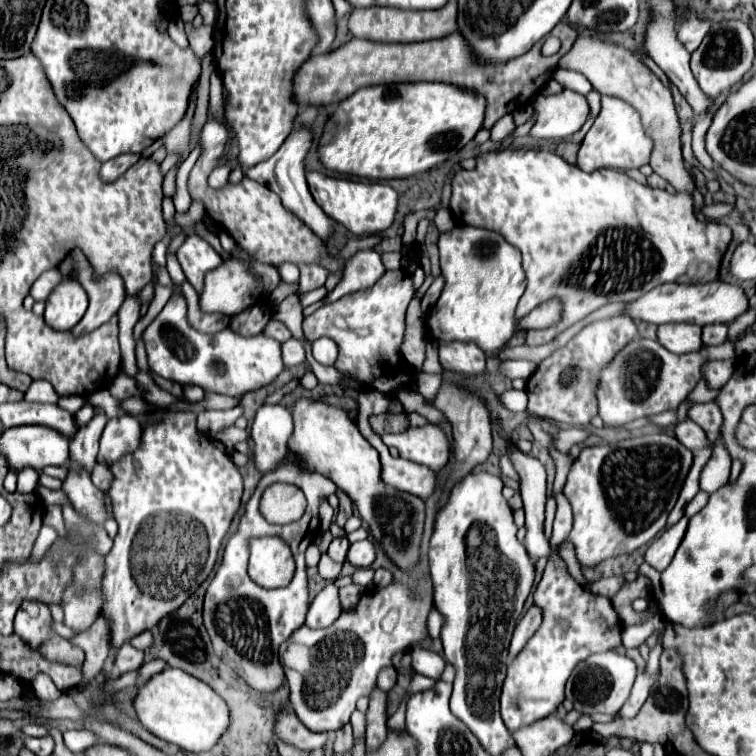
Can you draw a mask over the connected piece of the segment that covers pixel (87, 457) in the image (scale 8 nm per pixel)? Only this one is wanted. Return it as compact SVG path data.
M94 407L94 417L86 425L82 425L76 435L70 439L70 455L74 461L74 467L84 467L92 471L98 455L98 441L102 435L102 429L106 425L108 417L102 409Z

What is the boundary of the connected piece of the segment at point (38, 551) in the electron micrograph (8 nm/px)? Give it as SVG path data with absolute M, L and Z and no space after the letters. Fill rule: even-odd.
M44 523L42 529L40 529L40 535L38 535L38 539L36 539L36 547L34 547L34 551L32 551L33 561L38 561L38 559L46 553L46 549L50 549L50 545L56 543L56 539L58 539L56 529Z

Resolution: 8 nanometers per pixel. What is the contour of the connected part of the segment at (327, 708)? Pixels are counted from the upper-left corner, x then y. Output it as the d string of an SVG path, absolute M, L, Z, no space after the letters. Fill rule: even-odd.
M420 579L414 589L408 589L400 583L390 583L384 589L378 589L374 593L364 593L358 609L352 613L342 613L330 627L326 629L310 629L302 625L296 629L286 647L290 649L290 663L284 665L286 681L290 687L290 703L298 719L316 733L336 731L344 727L350 719L350 713L356 709L356 701L362 695L370 695L372 685L376 685L376 677L382 667L392 665L392 655L400 649L410 647L410 643L416 643L424 639L426 635L426 617L432 609L432 581Z

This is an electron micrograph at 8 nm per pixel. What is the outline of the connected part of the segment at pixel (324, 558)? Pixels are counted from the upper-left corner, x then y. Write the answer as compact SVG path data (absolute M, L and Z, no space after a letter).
M327 553L321 555L318 563L318 570L324 579L335 580L339 576L342 565L334 562Z

